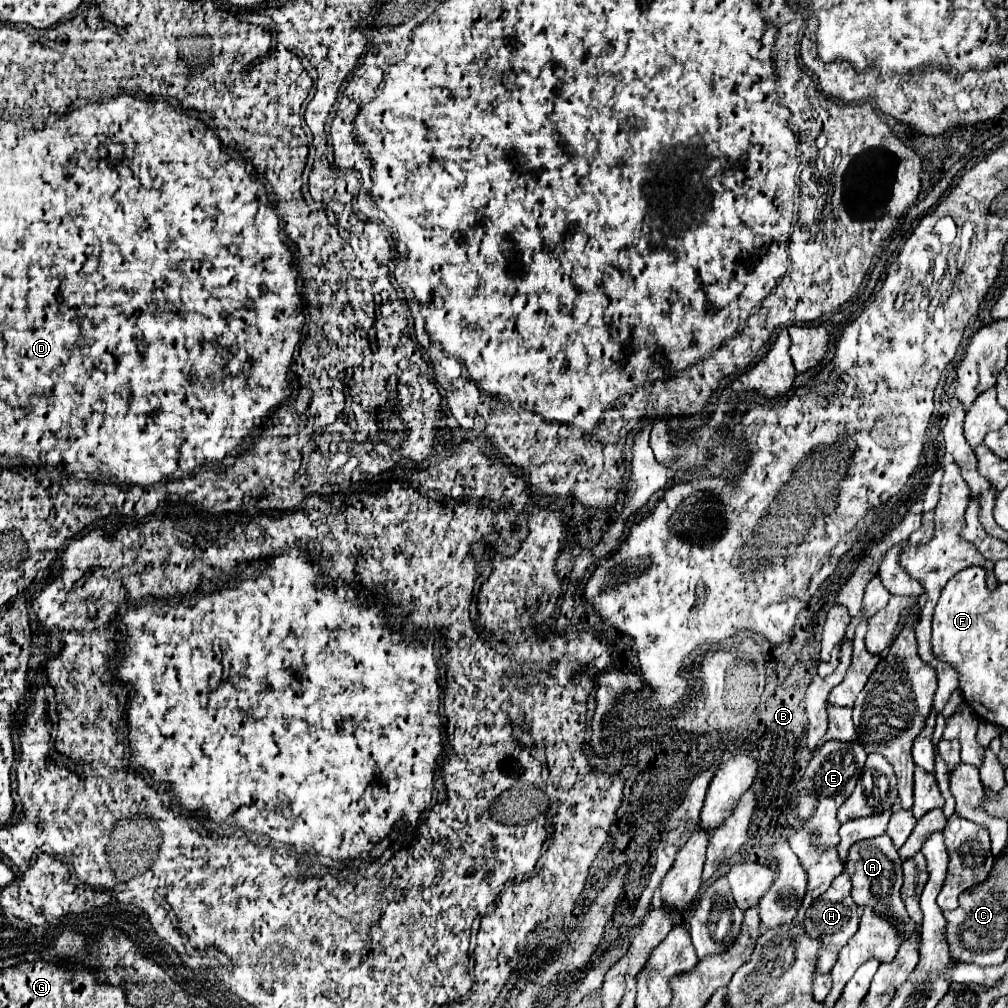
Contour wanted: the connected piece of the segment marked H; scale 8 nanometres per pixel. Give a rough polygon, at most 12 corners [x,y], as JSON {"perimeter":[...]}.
{"perimeter":[[844,872],[812,902],[806,934],[824,940],[818,974],[830,974],[860,916]]}

